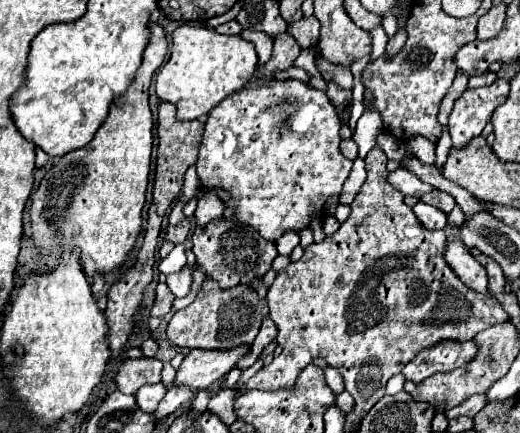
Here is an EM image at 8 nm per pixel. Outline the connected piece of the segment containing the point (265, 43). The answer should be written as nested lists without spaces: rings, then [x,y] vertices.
[[[243,30],[243,34],[239,34],[245,40],[251,40],[257,46],[257,54],[259,54],[259,62],[265,62],[267,56],[271,54],[271,46],[273,46],[273,38],[267,36],[265,32],[255,32],[255,30]]]

